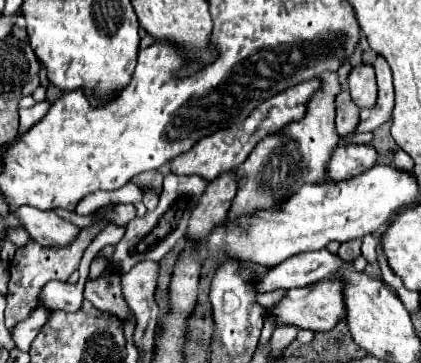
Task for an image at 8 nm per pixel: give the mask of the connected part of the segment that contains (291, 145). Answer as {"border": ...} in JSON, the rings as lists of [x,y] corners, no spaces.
{"border":[[[323,73],[317,75],[317,79],[323,81],[323,87],[307,101],[307,115],[299,123],[289,123],[283,127],[283,131],[261,139],[245,163],[235,169],[239,189],[229,211],[231,219],[259,209],[271,209],[305,183],[321,183],[327,179],[327,161],[333,149],[339,145],[339,135],[335,133],[335,97],[341,91],[341,85],[337,73]]]}

